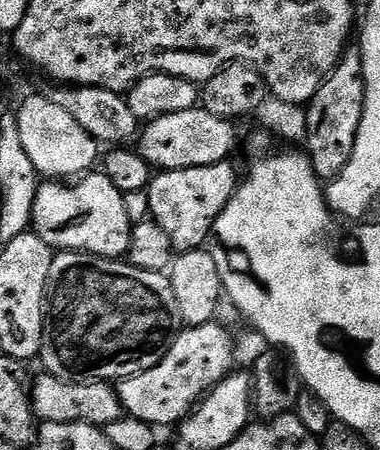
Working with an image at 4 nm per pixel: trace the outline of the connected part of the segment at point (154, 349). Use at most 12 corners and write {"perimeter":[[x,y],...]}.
{"perimeter":[[58,252],[45,373],[156,368],[182,317],[165,273]]}

